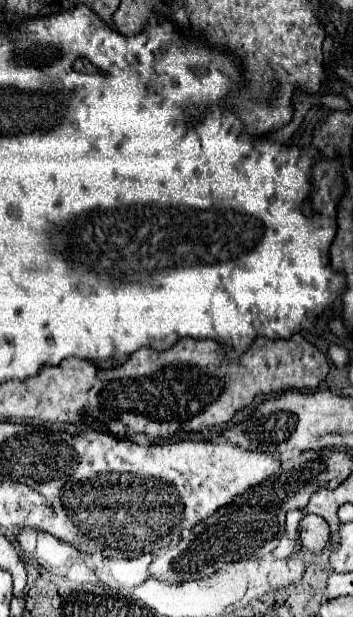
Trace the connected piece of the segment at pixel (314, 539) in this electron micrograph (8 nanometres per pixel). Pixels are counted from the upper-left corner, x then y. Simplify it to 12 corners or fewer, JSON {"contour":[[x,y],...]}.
{"contour":[[314,513],[300,523],[306,551],[322,553],[330,527]]}

